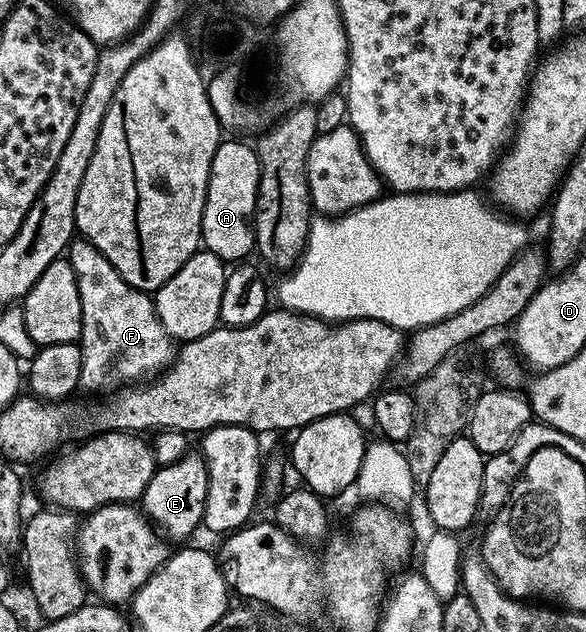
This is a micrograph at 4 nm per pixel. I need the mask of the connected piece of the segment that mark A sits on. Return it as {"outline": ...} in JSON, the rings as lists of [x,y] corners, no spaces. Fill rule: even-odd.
{"outline":[[[226,138],[219,144],[216,154],[212,158],[212,170],[210,171],[210,177],[208,178],[208,190],[206,191],[206,201],[204,202],[204,218],[202,219],[202,243],[205,251],[215,252],[223,262],[231,262],[230,260],[238,260],[234,262],[242,262],[249,252],[255,251],[256,245],[254,242],[254,212],[256,211],[256,198],[258,197],[258,187],[260,186],[260,174],[262,173],[262,167],[258,161],[257,151],[253,147],[250,148],[246,144],[241,144],[241,139],[238,138]]]}

